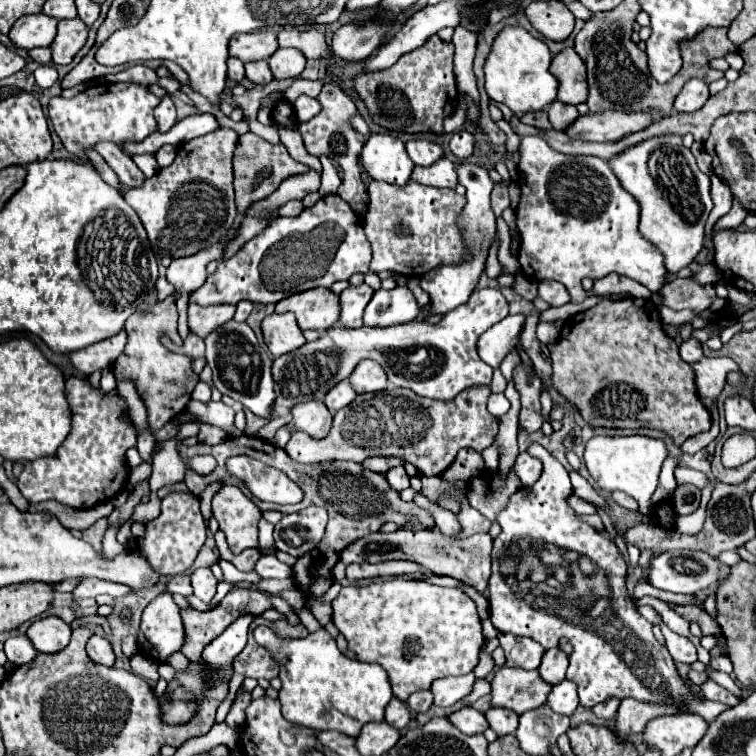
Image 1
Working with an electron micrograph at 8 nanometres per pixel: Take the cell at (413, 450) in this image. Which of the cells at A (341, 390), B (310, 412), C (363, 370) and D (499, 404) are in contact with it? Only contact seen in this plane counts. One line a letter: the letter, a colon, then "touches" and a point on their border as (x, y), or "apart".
A: touches (346, 405)
B: touches (314, 437)
C: touches (372, 391)
D: touches (487, 408)

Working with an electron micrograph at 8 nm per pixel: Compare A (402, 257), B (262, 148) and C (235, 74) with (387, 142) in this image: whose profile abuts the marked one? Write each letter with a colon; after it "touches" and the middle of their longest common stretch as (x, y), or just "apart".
A: touches (391, 183)
B: apart
C: apart

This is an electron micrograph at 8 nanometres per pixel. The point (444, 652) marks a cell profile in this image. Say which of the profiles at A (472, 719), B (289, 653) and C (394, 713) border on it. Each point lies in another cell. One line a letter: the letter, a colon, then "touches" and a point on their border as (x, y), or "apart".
A: apart
B: touches (383, 669)
C: touches (398, 698)

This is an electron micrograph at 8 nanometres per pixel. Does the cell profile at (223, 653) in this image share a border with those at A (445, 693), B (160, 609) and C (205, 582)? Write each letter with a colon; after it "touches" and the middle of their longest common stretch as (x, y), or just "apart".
A: apart
B: apart
C: apart

